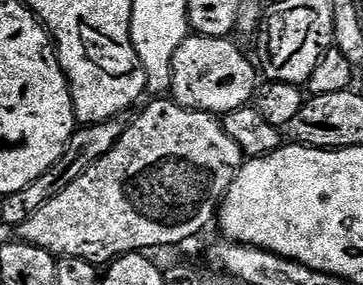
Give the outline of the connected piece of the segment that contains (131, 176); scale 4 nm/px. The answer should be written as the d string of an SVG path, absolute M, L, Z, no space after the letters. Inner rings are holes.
M158 97L150 102L154 103L148 104L135 117L134 123L132 119L125 133L120 137L120 141L116 141L114 148L104 157L100 157L100 161L92 164L84 173L84 177L76 177L76 181L72 181L72 185L68 185L68 189L64 189L64 193L56 193L56 197L52 197L52 201L48 201L48 205L40 205L40 209L36 209L36 213L32 213L32 217L28 217L28 221L24 221L24 225L20 225L16 229L17 238L21 242L36 245L40 249L52 253L55 257L64 259L80 257L95 265L106 265L122 255L149 252L149 247L170 247L173 243L182 243L185 239L200 234L209 223L215 222L218 209L222 205L222 199L228 193L236 173L242 168L244 162L240 145L236 145L236 141L232 141L232 137L228 137L228 133L224 133L222 120L219 116L182 107L170 97Z

